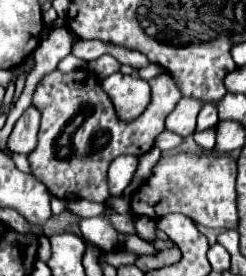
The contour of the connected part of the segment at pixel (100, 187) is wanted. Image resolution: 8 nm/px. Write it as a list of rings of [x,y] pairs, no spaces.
[[[87,69],[73,73],[53,71],[41,79],[33,93],[33,105],[41,111],[37,147],[29,153],[31,173],[47,185],[59,199],[87,199],[103,203],[109,197],[107,167],[117,155],[147,153],[157,135],[165,129],[165,119],[123,121],[117,117],[99,79]]]

